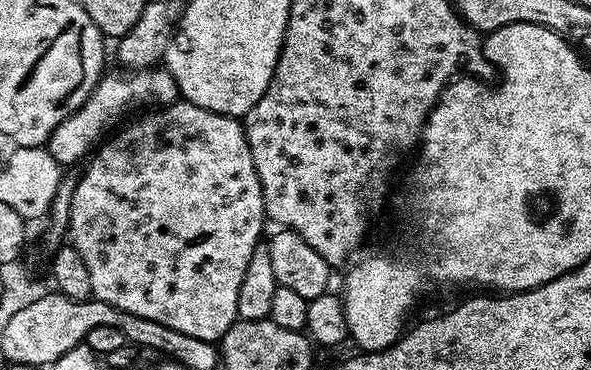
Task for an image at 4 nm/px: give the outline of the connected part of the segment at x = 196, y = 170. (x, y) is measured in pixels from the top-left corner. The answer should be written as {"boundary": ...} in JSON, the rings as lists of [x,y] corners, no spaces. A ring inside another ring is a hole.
{"boundary":[[[175,101],[151,111],[154,111],[151,115],[142,115],[135,123],[128,124],[119,135],[111,134],[85,164],[86,172],[78,175],[78,184],[72,193],[68,239],[76,253],[84,257],[84,265],[88,265],[93,298],[116,305],[116,309],[124,309],[124,313],[136,313],[136,317],[160,321],[160,325],[188,333],[188,337],[200,337],[200,341],[214,343],[221,340],[222,334],[238,319],[236,297],[240,297],[240,281],[244,281],[248,261],[252,261],[252,253],[260,245],[261,239],[258,238],[262,235],[262,223],[267,222],[262,186],[248,149],[243,124],[235,116],[212,113],[185,101]]]}

